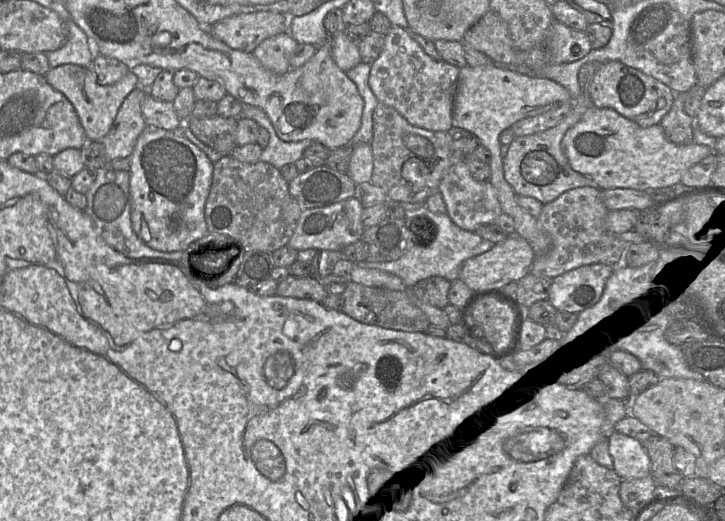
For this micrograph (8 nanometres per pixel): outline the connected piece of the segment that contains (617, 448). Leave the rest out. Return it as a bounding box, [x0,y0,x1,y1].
[608,432,651,480]

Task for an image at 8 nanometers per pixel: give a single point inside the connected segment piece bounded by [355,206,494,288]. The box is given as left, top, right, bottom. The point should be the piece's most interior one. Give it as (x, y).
(452, 245)

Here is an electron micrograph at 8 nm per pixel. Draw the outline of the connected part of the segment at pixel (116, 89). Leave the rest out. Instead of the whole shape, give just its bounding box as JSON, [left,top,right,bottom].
[45,64,138,141]

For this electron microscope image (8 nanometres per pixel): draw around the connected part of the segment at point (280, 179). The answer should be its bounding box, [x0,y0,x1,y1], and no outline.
[205,155,302,252]

